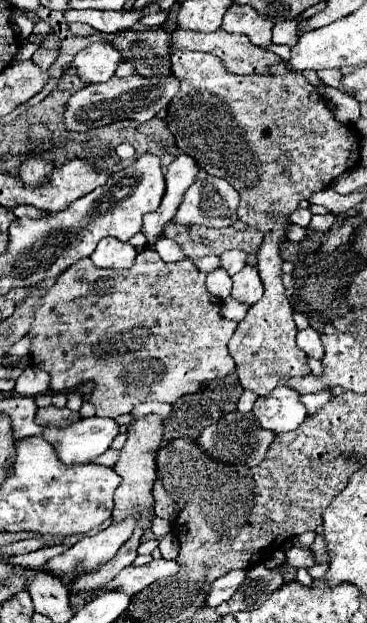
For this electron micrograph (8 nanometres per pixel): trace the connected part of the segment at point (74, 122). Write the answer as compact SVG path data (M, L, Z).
M111 77L105 83L95 83L79 89L77 93L71 95L71 99L65 105L63 113L63 125L69 131L87 131L87 129L97 129L103 125L111 125L115 121L123 119L133 119L137 123L153 119L163 107L169 105L173 95L179 89L179 81L175 77L167 79L147 79L147 77Z

